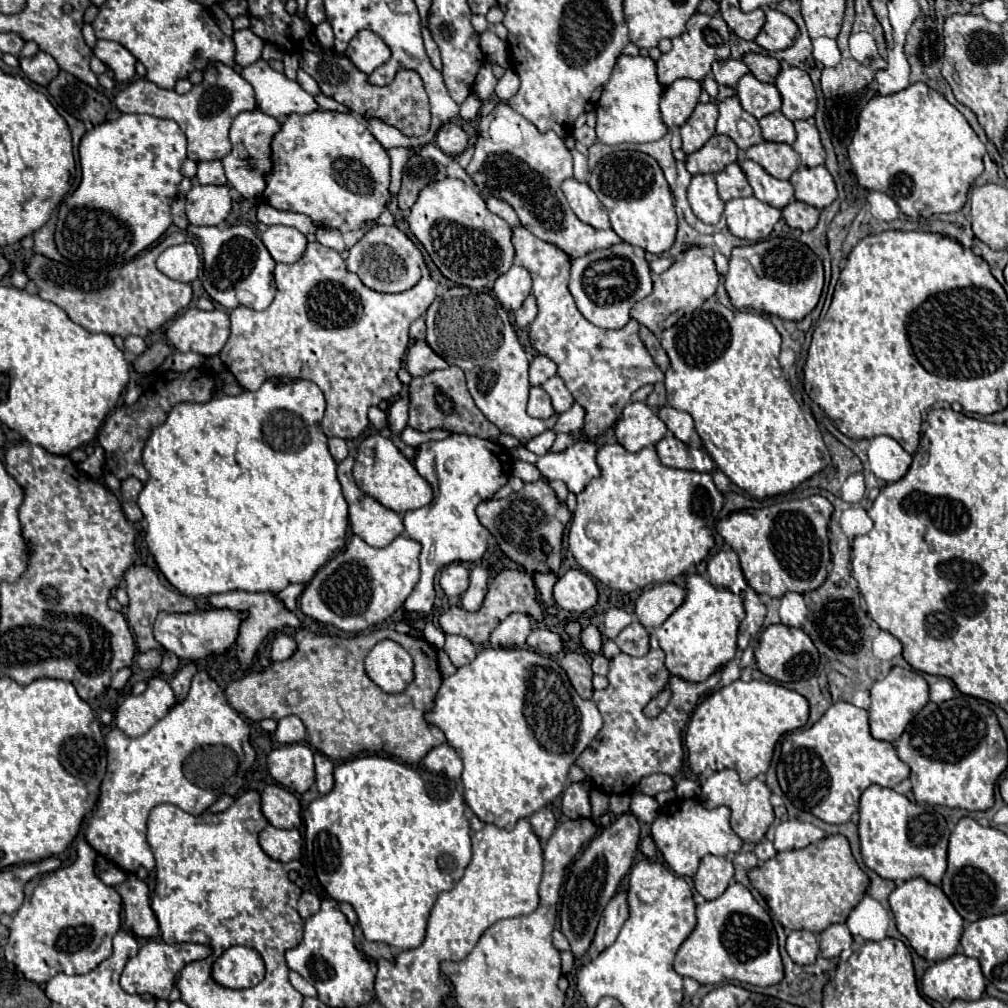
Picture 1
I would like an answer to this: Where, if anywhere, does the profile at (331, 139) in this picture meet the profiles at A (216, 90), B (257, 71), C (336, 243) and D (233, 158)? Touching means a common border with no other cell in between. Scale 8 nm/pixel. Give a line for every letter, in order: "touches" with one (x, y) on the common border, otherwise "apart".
A: apart
B: touches (299, 113)
C: touches (331, 228)
D: touches (270, 161)

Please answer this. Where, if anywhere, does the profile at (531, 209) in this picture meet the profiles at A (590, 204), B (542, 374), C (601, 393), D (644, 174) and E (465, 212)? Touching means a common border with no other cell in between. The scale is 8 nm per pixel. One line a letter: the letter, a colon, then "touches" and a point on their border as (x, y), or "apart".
A: touches (573, 210)
B: apart
C: touches (545, 241)
D: touches (617, 234)
E: touches (474, 184)

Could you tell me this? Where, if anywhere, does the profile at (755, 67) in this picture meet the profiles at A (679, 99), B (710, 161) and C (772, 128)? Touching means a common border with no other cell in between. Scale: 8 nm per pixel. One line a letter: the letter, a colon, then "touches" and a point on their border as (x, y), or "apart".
A: apart
B: apart
C: apart

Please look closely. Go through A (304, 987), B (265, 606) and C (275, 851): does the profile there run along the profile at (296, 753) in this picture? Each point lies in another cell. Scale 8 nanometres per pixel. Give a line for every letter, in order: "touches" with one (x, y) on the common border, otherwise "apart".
A: apart
B: apart
C: apart

